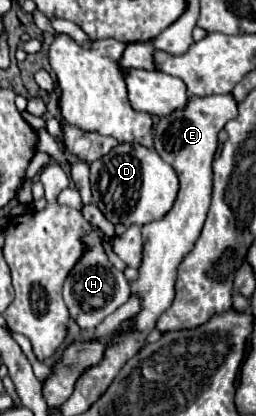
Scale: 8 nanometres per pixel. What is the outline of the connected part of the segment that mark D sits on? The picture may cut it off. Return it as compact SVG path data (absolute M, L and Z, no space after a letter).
M120 143L108 155L90 163L90 183L96 207L108 221L126 227L162 219L172 209L178 193L176 171L164 163L154 149L138 143Z

